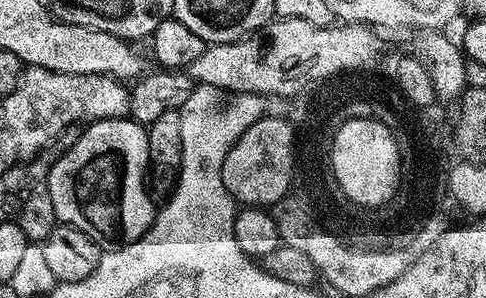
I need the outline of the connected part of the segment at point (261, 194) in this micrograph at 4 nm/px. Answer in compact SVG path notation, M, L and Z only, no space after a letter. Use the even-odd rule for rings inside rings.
M286 116L270 117L259 118L247 130L237 135L234 145L224 159L224 188L235 203L261 207L281 199L292 189L296 178L296 161L290 156L295 140L294 127Z

